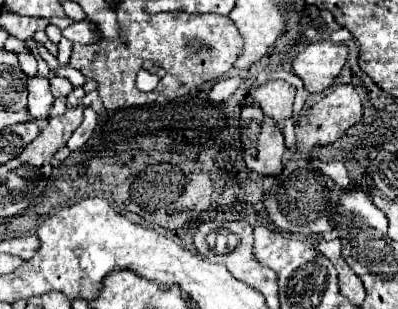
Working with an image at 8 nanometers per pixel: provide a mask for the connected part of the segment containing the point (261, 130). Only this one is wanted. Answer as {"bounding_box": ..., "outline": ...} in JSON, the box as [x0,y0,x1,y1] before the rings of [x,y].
{"bounding_box":[240,106,284,176],"outline":[[[244,106],[240,114],[240,140],[246,168],[260,176],[278,176],[284,168],[284,134],[276,122],[262,114],[260,106]]]}

